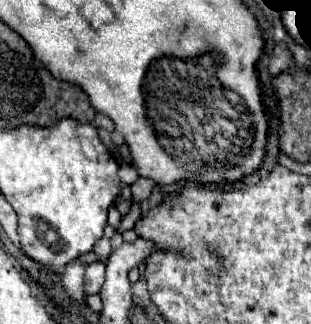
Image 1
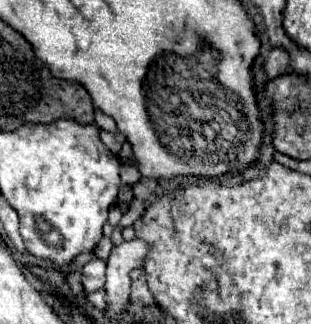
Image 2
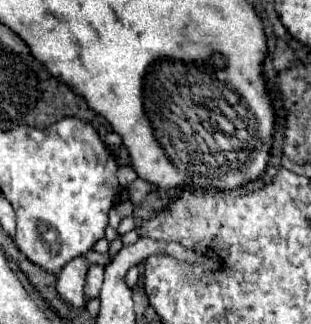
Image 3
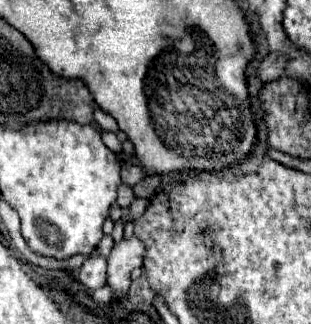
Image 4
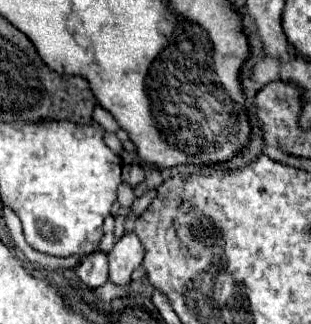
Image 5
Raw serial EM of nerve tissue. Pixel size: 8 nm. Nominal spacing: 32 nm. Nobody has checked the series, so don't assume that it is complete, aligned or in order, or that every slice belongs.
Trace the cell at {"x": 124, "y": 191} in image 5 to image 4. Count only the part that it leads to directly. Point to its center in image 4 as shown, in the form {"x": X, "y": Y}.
{"x": 125, "y": 197}

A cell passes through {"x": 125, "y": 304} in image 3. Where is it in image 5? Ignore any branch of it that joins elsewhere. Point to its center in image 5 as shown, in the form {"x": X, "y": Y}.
{"x": 128, "y": 253}

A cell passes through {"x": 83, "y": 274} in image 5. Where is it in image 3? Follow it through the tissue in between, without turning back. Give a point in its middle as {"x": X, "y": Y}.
{"x": 95, "y": 274}

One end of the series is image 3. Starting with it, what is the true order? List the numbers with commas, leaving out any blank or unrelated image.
3, 1, 2, 4, 5

